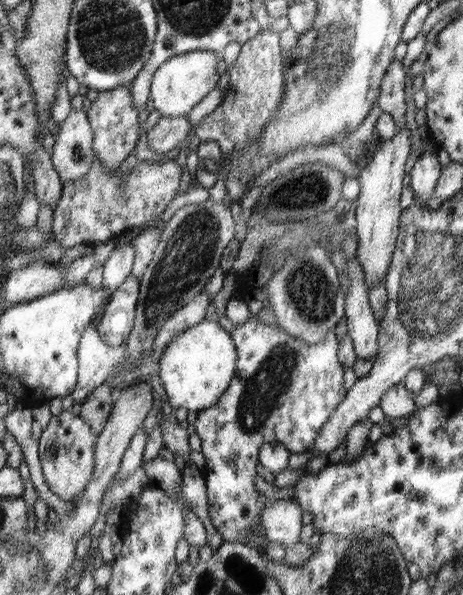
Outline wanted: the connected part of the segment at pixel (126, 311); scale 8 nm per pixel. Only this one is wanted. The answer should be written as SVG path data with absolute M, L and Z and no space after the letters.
M129 275L119 288L111 292L97 325L101 338L112 347L121 347L128 340L135 325L140 302L140 282Z

